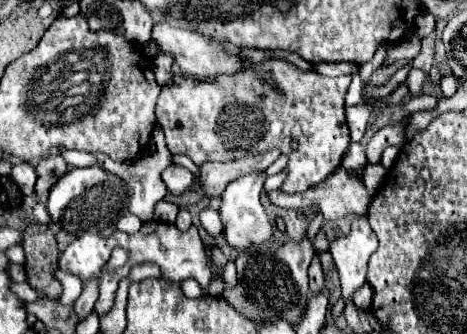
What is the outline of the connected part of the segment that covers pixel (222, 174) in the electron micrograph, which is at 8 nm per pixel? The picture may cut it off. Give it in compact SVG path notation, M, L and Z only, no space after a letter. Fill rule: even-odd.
M264 152L264 156L250 156L244 160L232 160L232 162L218 162L218 164L202 164L200 166L200 176L196 176L196 188L206 196L206 198L220 198L224 188L246 174L256 174L264 172L280 152Z

